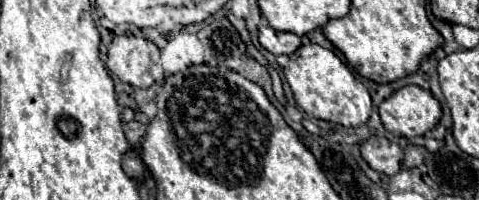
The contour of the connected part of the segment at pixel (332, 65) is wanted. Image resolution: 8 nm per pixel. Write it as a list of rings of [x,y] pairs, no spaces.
[[[301,45],[297,53],[291,53],[289,57],[277,57],[277,63],[285,73],[297,105],[307,113],[307,117],[345,127],[359,127],[369,119],[371,97],[367,87],[331,49],[325,49],[321,45]]]

